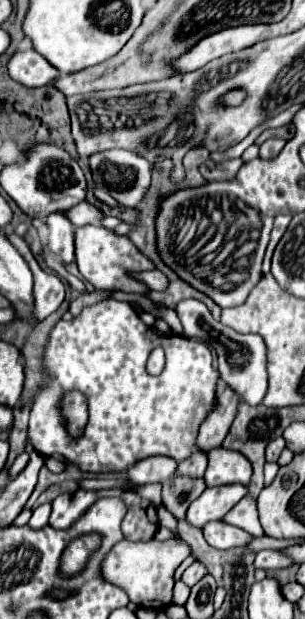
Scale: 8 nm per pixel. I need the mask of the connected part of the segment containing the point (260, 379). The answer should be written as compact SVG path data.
M184 299L182 303L178 303L176 313L180 317L180 323L184 327L184 335L186 337L196 337L200 341L208 341L210 347L216 351L218 355L218 371L224 379L224 383L228 387L232 387L238 397L242 401L246 401L248 405L258 405L262 401L262 397L266 395L268 389L268 373L266 373L266 343L262 341L262 337L258 337L256 333L238 333L226 325L222 325L220 321L216 321L212 317L212 313L208 311L208 307L198 301L198 299Z

